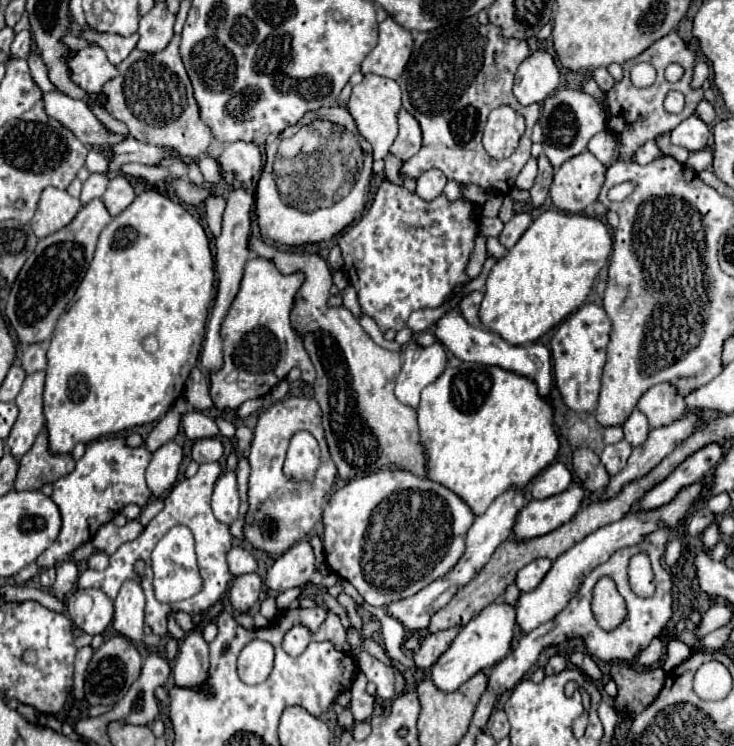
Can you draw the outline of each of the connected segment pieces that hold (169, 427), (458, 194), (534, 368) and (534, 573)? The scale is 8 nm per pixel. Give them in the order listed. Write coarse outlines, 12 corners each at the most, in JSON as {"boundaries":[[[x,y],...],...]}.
{"boundaries":[[[186,402],[154,426],[144,440],[146,450],[156,452],[178,432]],[[456,182],[446,184],[444,196],[450,202],[468,200]],[[446,312],[436,338],[462,362],[500,366],[534,380],[550,400],[544,344],[512,346]],[[546,558],[530,562],[518,572],[516,586],[534,590],[550,570]]]}

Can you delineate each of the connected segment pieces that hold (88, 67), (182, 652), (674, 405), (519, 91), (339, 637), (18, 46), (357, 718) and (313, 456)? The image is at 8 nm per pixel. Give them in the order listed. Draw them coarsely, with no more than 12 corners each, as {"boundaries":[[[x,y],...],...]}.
{"boundaries":[[[98,46],[68,60],[72,80],[88,94],[118,76]],[[190,632],[174,662],[178,688],[204,688],[210,668],[208,644]],[[670,384],[646,390],[636,408],[650,428],[668,426],[686,412]],[[538,48],[518,68],[514,96],[522,106],[554,94],[560,72]],[[334,612],[314,634],[316,642],[332,642],[336,650],[350,652],[346,632]],[[28,30],[16,34],[10,58],[28,58],[32,38]],[[366,676],[352,686],[354,722],[372,716],[374,698],[366,694]],[[306,430],[286,452],[286,478],[300,482],[318,466],[320,448]]]}

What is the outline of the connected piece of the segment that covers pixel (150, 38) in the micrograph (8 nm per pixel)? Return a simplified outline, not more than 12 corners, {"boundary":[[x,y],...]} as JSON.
{"boundary":[[164,2],[140,18],[138,50],[162,52],[176,16]]}

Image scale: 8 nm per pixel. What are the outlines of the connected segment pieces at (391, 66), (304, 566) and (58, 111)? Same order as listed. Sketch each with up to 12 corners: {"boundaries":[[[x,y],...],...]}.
{"boundaries":[[[390,16],[362,74],[396,80],[410,58],[412,36]],[[302,540],[274,562],[266,586],[284,592],[312,580],[331,587],[316,574],[312,546]],[[44,92],[44,112],[82,144],[112,146],[108,132],[82,100]]]}

